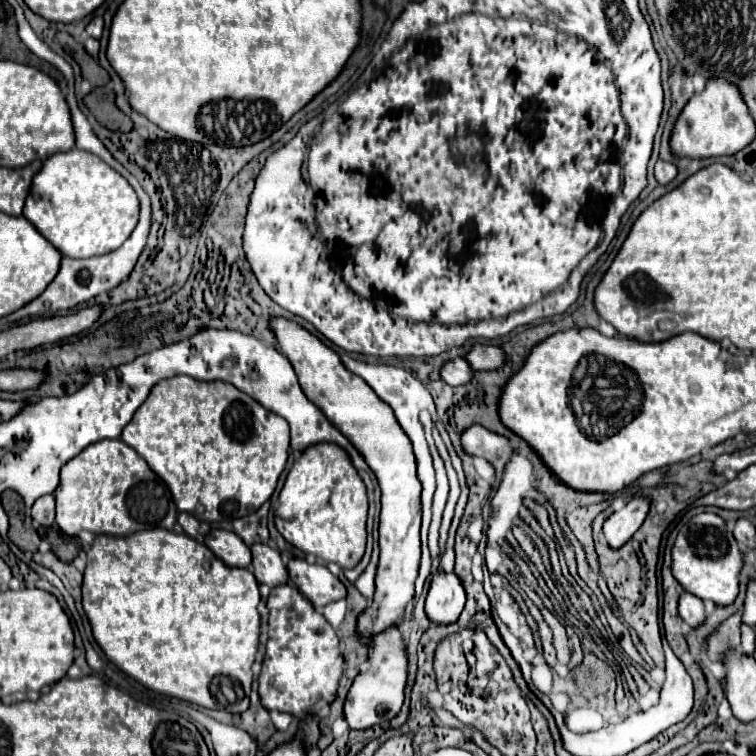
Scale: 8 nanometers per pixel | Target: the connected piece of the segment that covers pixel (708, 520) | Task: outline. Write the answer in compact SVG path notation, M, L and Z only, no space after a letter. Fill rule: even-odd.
M715 513L693 515L687 525L677 533L671 549L673 577L693 595L703 601L713 601L717 605L729 605L739 593L739 571L741 571L741 549L733 539L731 531L725 529L725 521Z

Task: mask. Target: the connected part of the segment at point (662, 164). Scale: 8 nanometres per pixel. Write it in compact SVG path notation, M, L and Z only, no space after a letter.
M657 161L655 163L655 179L659 181L659 185L667 185L669 181L673 181L677 175L677 167L673 163L667 161Z

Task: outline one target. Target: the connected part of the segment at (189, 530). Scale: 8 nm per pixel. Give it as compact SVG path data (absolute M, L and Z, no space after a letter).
M179 513L179 523L181 523L181 527L183 527L183 531L187 535L191 535L191 537L197 537L199 535L199 521L197 519L185 519L183 513Z

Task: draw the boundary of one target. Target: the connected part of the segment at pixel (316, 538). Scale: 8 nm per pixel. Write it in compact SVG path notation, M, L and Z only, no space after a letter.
M317 443L307 447L287 473L285 485L279 495L279 507L275 511L275 525L279 533L297 549L313 553L323 561L335 561L341 569L355 567L365 553L365 521L367 521L367 489L357 469L353 467L345 449L335 443Z

